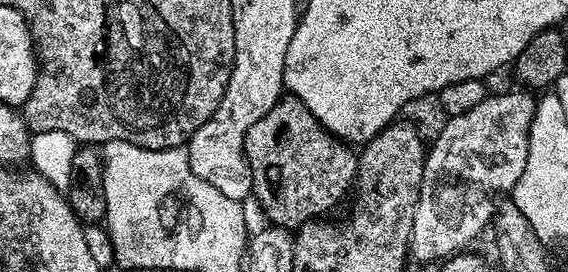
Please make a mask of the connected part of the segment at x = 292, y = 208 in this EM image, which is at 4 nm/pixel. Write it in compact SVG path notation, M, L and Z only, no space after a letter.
M281 96L274 108L270 108L270 112L266 112L266 116L262 116L262 120L258 120L250 132L246 132L244 155L252 170L252 194L260 201L265 216L269 218L268 222L291 232L305 222L327 215L324 213L334 209L344 197L347 199L356 185L357 151L341 139L333 138L328 129L312 115L310 108L306 108L302 100L291 96Z

